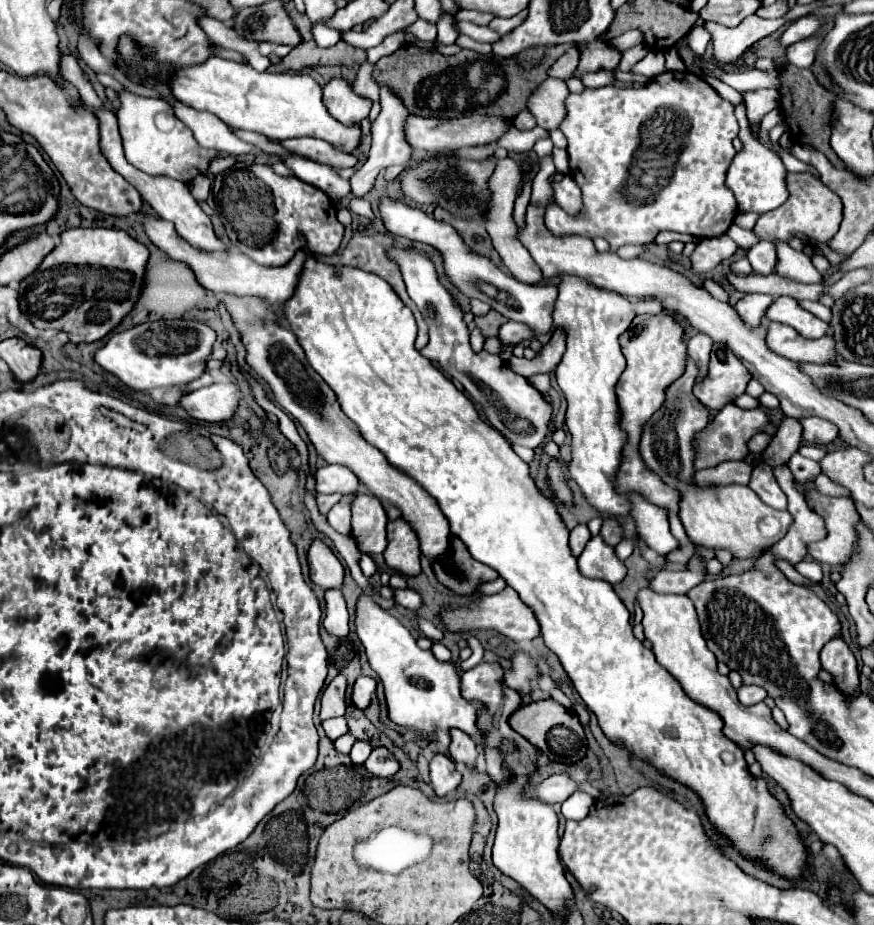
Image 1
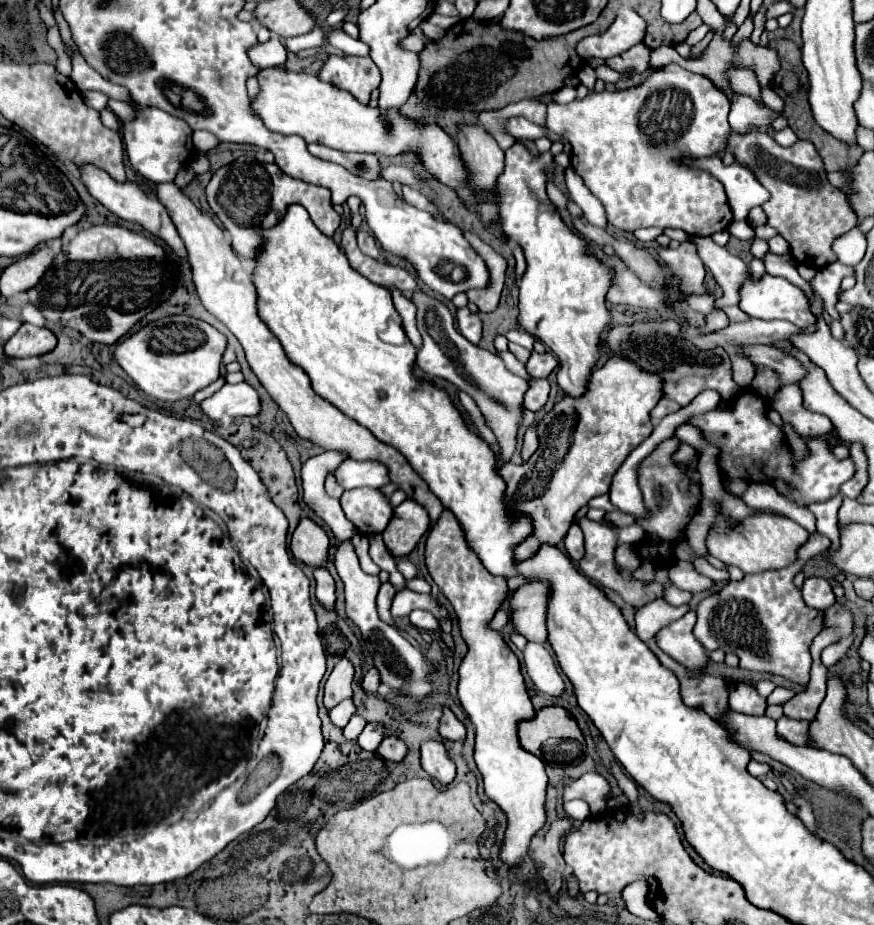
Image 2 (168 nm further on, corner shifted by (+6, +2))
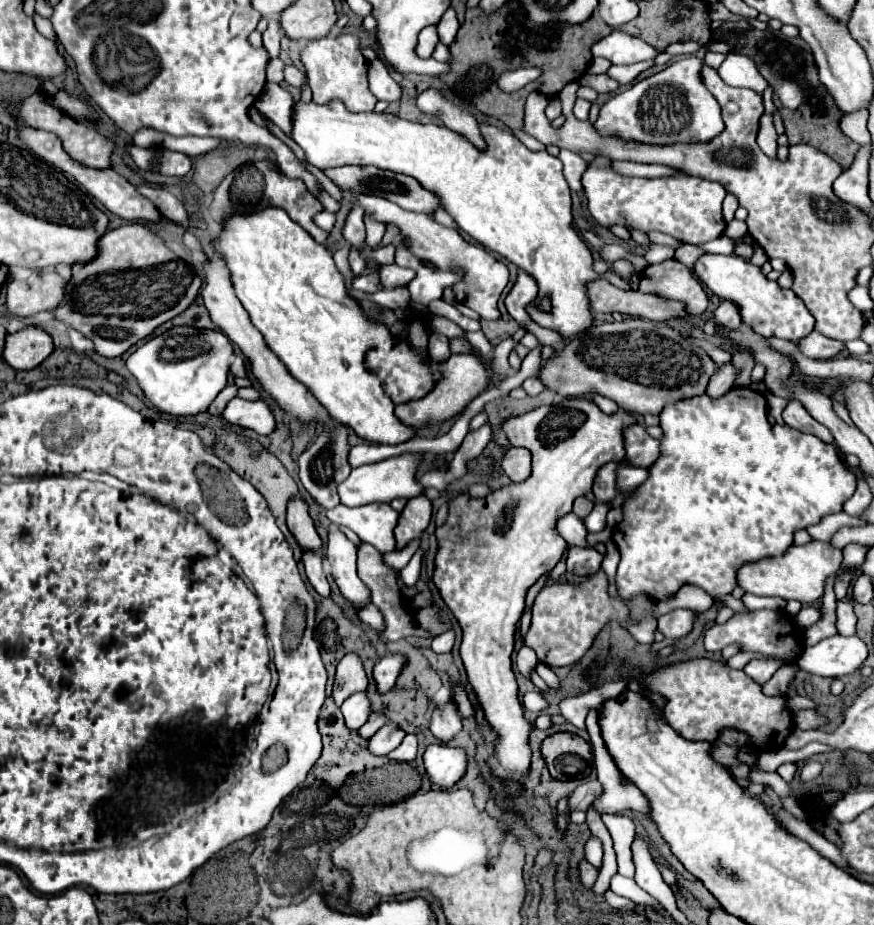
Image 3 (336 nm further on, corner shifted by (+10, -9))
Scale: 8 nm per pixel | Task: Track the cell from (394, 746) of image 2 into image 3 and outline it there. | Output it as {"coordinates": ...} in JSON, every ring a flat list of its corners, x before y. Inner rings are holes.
{"coordinates":[[407,735,403,739,403,743,389,753,389,759,393,761,413,761,417,757,417,737,415,735]]}

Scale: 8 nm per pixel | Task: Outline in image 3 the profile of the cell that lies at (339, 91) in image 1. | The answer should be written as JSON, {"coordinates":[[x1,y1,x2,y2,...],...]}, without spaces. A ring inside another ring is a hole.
{"coordinates":[[339,35,339,37,323,37,313,39,305,45,301,51,301,63,305,67,309,87,313,91,313,101,319,105,331,103,333,99,339,99,349,111,355,113,371,113,375,109,375,95,369,91,367,81,367,69,369,63,361,53,357,35]]}

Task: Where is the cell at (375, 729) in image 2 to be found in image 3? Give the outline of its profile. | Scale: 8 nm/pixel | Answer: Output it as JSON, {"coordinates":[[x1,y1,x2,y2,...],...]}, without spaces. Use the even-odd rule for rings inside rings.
{"coordinates":[[387,723,369,739,369,751,375,755,389,755,407,733,397,723]]}

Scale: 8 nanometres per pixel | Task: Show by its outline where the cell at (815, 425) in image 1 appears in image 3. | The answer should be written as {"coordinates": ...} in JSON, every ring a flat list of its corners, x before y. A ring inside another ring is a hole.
{"coordinates":[[797,399,789,401,787,407,783,409,783,421,785,421,789,427,801,431,801,433,811,433,811,435,819,437,819,439,825,441,825,443,833,443,831,431,829,431,825,425,817,423,817,421,805,411,805,407,803,407]]}

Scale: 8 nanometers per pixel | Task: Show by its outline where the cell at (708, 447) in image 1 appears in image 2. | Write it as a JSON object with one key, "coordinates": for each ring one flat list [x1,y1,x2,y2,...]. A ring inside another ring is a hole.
{"coordinates":[[671,436,667,440,663,440,657,450,645,458,645,462,639,468,639,486,645,498,647,508,651,510,651,518,645,522,639,522,641,528,645,528,645,532,655,532,659,534,663,540,671,542,671,540,681,540,685,538,685,528,691,522,691,518,697,512,697,500,699,500,699,488,701,484,693,478,687,476,685,468,673,462,673,454,679,450,681,440,677,436],[681,484,687,484,687,492,681,490]]}

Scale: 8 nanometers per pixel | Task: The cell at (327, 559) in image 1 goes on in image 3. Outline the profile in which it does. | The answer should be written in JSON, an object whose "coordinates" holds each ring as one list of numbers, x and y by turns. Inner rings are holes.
{"coordinates":[[293,497,293,501,289,501,287,505,287,527,303,549,311,549,311,551,321,549,321,539,309,515,309,505,301,497]]}

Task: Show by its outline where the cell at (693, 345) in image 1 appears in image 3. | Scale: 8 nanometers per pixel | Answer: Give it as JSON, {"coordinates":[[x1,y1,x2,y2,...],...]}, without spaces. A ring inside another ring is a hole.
{"coordinates":[[723,301,719,307,717,307,717,311,715,311,715,315,713,315,721,325,725,325,725,327,731,327,731,329,739,329,743,323,741,323,741,315,737,315,737,307,733,307,733,303,729,303,729,301]]}

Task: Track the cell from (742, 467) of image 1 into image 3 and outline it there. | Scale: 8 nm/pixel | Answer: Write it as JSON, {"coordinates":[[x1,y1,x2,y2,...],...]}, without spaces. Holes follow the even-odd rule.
{"coordinates":[[563,399,557,405,539,407,519,417,509,417,501,423,503,433,515,447,525,447,533,455,533,473,523,483,513,483,499,491,489,493,485,499,471,499,467,493,459,495,449,503,449,519,443,527,437,529,439,539,439,553,435,557,435,573,433,583,437,585,445,605,451,609,455,619,463,629,463,643,461,643,461,659,469,677,471,687,475,689,479,703,485,711,485,717,491,729,497,735,497,753,491,761,493,775,499,777,509,795,521,791,517,783,519,777,527,775,531,763,531,749,529,749,529,733,531,725,523,717,523,705,517,697,517,681,511,671,511,653,515,645,515,629,519,617,525,607,527,589,543,575,549,573,563,555,567,547,565,539,561,539,555,531,555,521,571,513,573,501,583,493,591,491,593,479,597,469,603,463,615,461,621,463,625,459,623,447,623,427,635,423,635,419,625,413,617,411,615,415,605,415,591,399]]}

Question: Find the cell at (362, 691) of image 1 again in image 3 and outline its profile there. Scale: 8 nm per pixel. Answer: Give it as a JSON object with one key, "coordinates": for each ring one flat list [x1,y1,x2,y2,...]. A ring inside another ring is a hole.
{"coordinates":[[387,653,381,657,373,669,373,677,377,681,379,693,387,693,395,687,397,677,401,675,401,669,405,667,407,657,403,653]]}

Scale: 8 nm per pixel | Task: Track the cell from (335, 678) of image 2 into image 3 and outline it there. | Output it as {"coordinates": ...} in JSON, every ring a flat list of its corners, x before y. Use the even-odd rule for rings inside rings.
{"coordinates":[[347,653,339,665,337,665,337,675,335,675,335,685,333,685,333,699,337,705,341,705,349,695,365,691,369,685,363,661,355,653]]}

